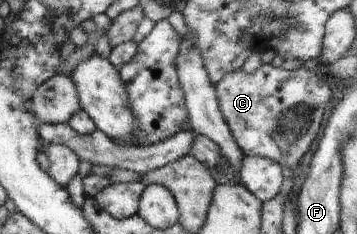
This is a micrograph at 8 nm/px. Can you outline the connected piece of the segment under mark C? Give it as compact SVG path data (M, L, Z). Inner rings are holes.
M262 64L252 75L246 75L238 69L224 73L222 79L213 84L223 120L244 156L266 157L276 161L280 167L287 167L290 170L298 166L300 157L310 147L312 139L316 137L320 129L324 109L332 96L330 87L318 76L319 72L309 71L302 67L282 70L270 64Z

